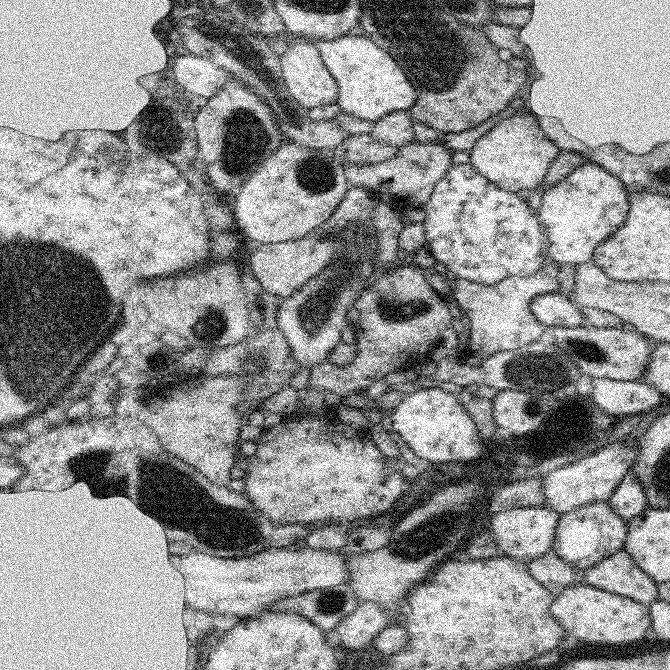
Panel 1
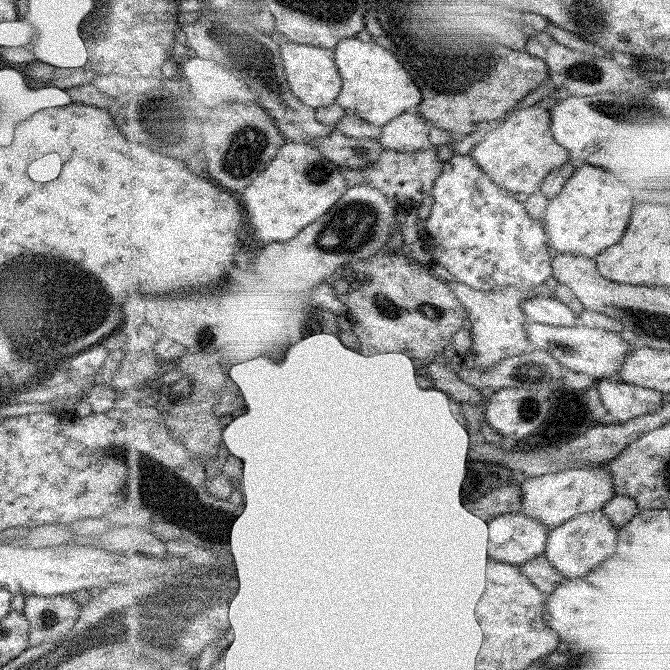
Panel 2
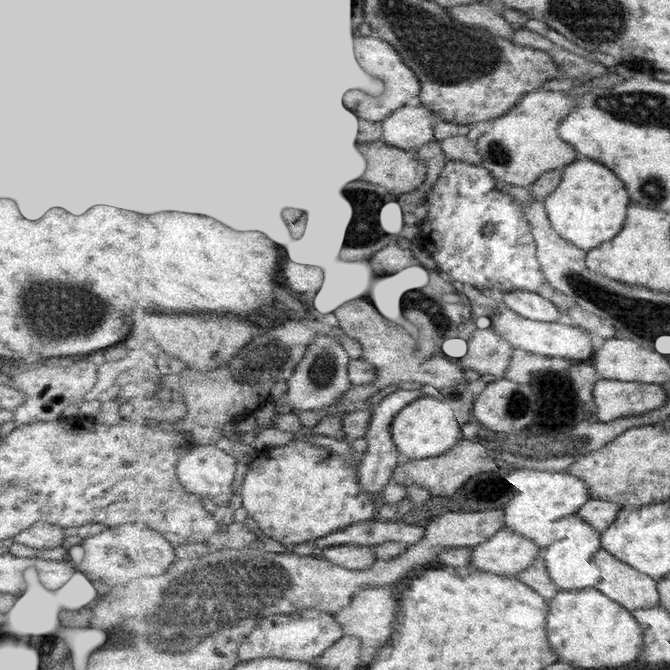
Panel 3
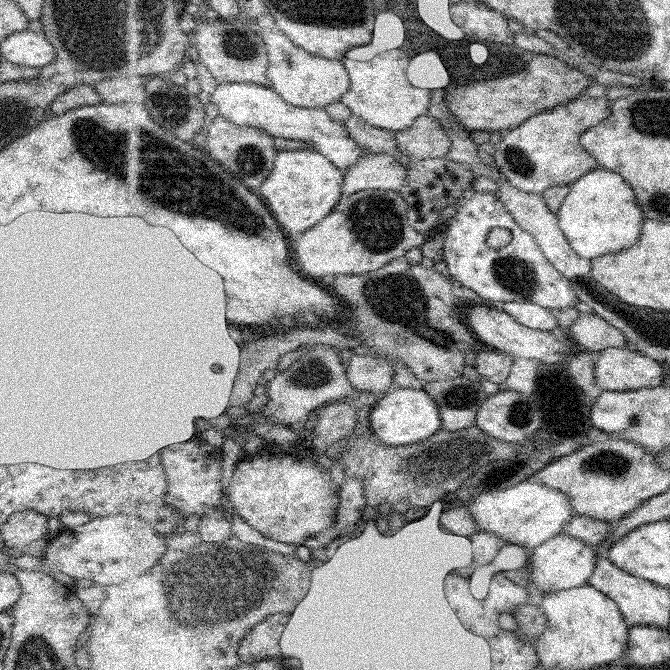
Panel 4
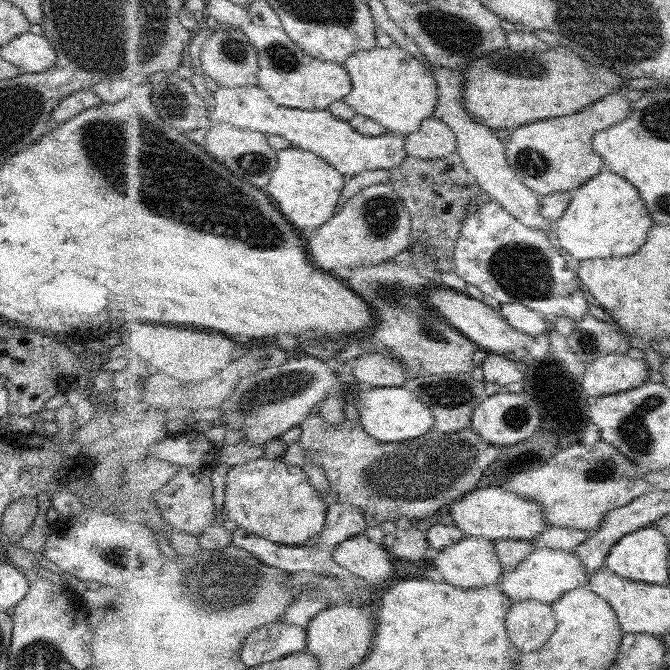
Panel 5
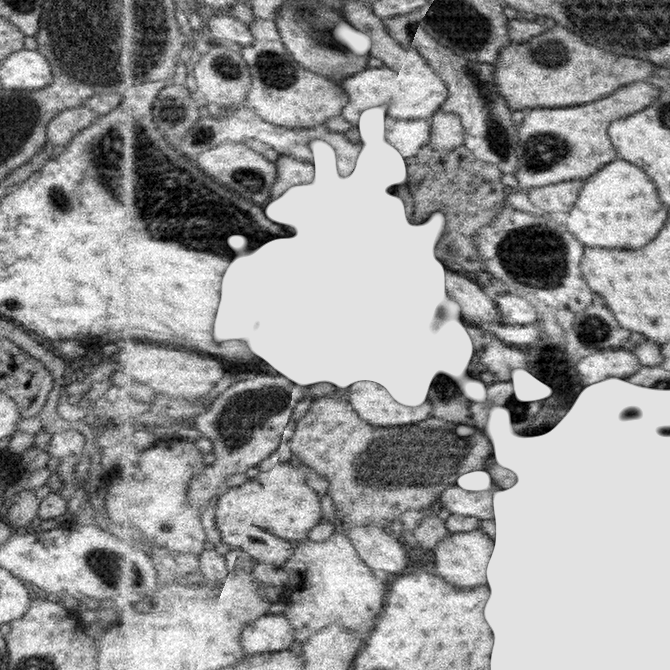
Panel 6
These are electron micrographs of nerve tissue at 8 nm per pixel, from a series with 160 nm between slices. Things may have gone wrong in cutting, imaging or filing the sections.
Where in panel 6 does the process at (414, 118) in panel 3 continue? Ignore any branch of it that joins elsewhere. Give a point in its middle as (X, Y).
(447, 129)

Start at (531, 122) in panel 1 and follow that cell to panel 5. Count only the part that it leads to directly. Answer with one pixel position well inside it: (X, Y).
(559, 155)

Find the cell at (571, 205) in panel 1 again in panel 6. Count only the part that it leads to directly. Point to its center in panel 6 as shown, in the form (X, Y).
(620, 207)

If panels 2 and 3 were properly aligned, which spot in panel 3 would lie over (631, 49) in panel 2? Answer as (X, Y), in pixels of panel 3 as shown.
(623, 42)

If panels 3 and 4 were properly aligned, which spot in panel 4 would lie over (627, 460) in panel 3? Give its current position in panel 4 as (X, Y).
(635, 467)

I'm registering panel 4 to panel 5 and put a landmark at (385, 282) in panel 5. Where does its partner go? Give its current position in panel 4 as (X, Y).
(385, 282)

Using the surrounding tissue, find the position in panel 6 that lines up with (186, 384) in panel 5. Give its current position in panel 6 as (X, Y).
(181, 397)

